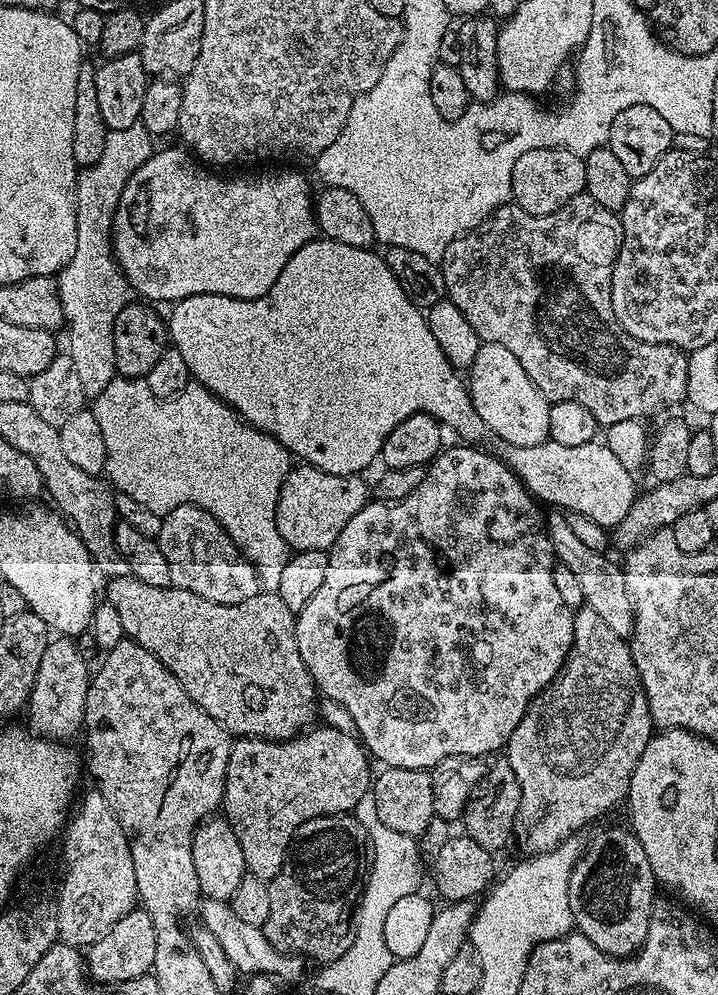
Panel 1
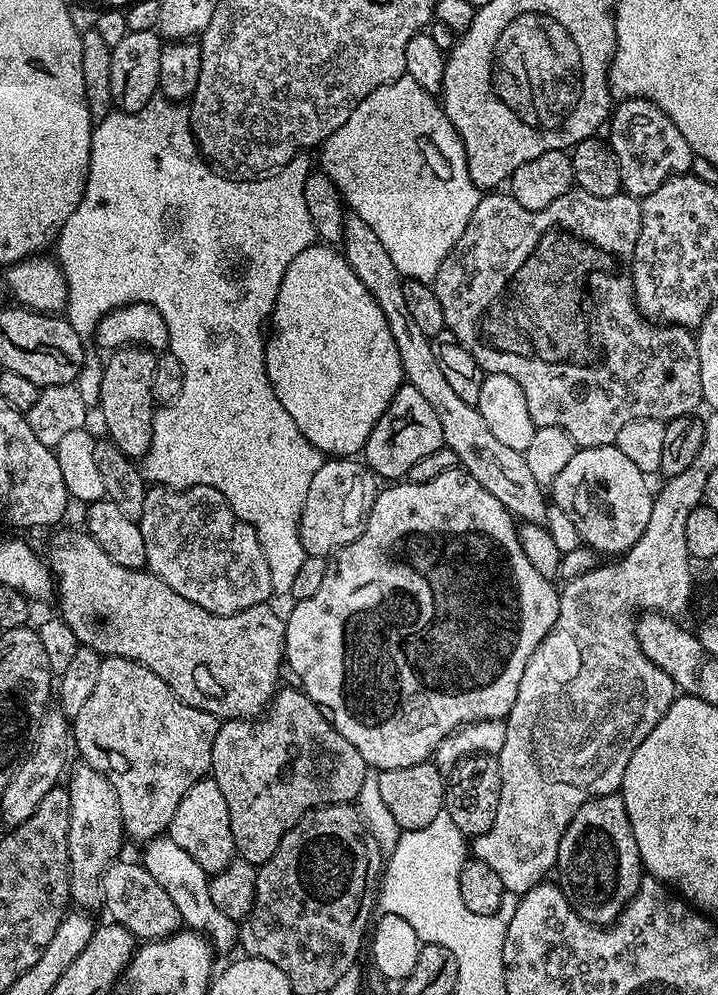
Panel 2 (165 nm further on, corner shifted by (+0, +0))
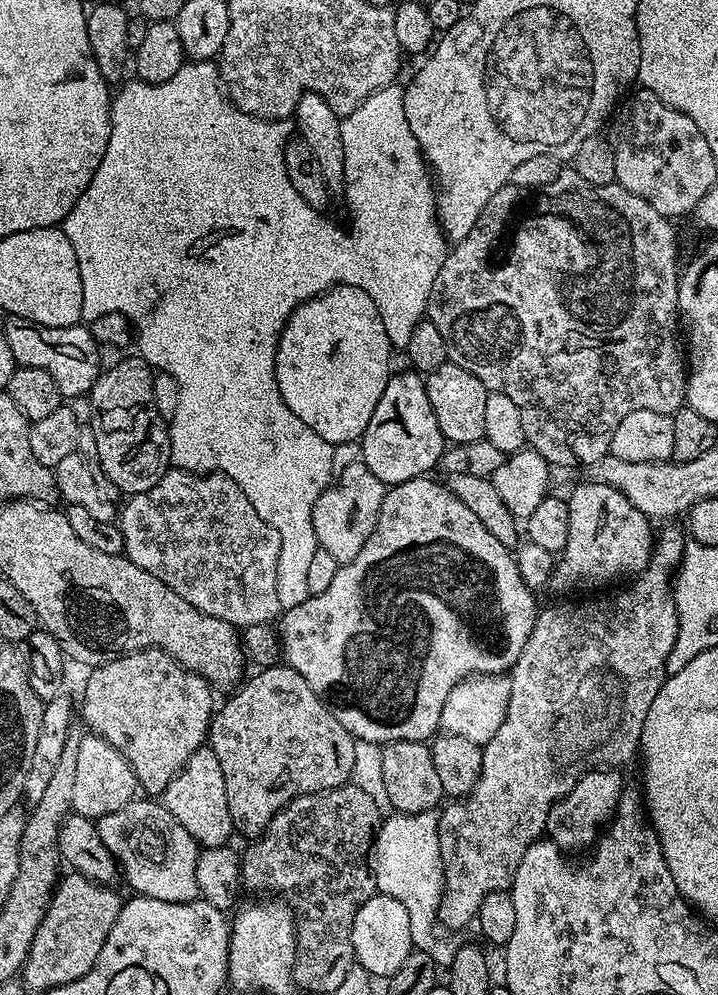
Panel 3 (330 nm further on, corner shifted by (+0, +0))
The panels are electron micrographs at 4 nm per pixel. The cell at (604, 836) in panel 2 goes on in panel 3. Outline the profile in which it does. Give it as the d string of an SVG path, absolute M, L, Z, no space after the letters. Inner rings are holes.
M589 770L557 804L552 805L548 815L547 839L557 844L560 851L572 854L579 848L591 849L598 839L598 830L603 829L616 814L621 796L625 795L624 780L616 770Z

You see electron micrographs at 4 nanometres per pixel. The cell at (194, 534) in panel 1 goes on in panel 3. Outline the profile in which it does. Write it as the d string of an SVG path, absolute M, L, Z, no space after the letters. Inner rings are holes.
M169 467L168 473L150 490L137 496L128 496L128 505L118 512L118 523L124 539L123 555L134 561L142 570L154 574L174 594L186 598L190 606L202 614L222 618L238 630L272 624L281 615L278 602L278 550L280 539L264 520L264 512L242 494L238 482L221 472L187 472Z

